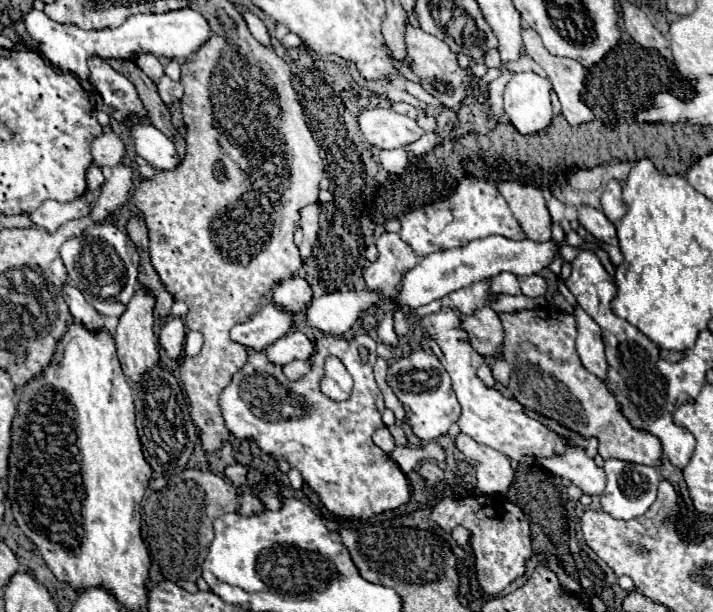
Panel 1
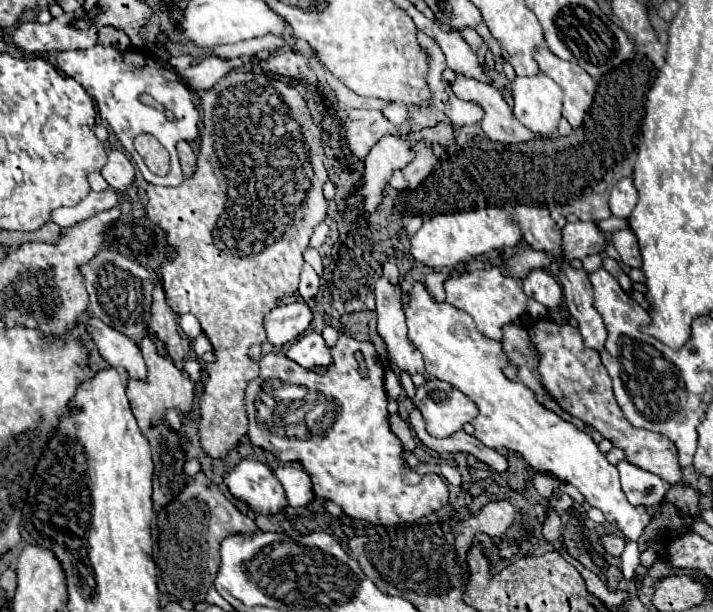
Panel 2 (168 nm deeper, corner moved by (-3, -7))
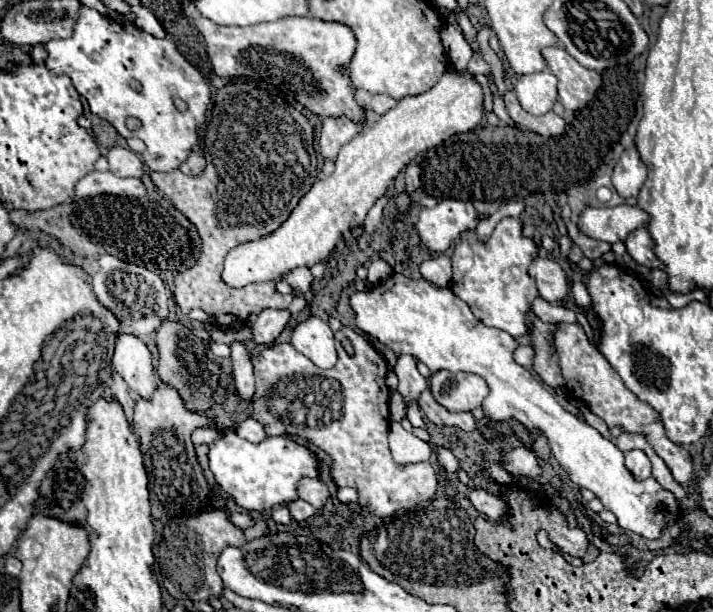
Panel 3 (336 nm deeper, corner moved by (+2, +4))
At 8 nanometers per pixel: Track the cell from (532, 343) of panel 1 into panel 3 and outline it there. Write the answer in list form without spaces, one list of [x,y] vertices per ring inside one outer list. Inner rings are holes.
[[[578,322],[556,324],[556,328],[554,328],[554,348],[558,352],[558,364],[560,364],[562,376],[566,380],[566,394],[574,394],[574,388],[576,388],[576,398],[580,402],[584,402],[590,408],[590,412],[600,416],[608,424],[608,428],[620,426],[624,432],[642,434],[648,440],[648,444],[654,448],[654,452],[666,462],[666,466],[670,468],[676,482],[680,482],[682,486],[688,486],[690,480],[692,480],[692,458],[690,458],[688,450],[682,448],[682,446],[672,444],[672,440],[666,436],[666,430],[664,430],[664,424],[662,424],[658,412],[654,412],[648,404],[640,402],[622,384],[620,376],[614,372],[614,368],[602,356],[598,346],[590,342],[584,328]]]

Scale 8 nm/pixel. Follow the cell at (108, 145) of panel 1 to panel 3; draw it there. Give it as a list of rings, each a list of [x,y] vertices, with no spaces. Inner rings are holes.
[[[114,146],[108,150],[106,160],[110,164],[110,172],[118,178],[128,178],[128,176],[142,176],[144,174],[144,164],[140,162],[138,154],[134,154],[128,148]]]

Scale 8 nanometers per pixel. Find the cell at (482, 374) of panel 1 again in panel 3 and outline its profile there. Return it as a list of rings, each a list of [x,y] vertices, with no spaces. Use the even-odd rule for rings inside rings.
[[[520,346],[514,352],[514,360],[524,366],[524,368],[530,368],[532,366],[532,348],[530,346]]]

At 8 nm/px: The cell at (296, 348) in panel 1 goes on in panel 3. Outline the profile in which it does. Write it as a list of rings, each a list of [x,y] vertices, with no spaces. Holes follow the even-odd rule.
[[[310,316],[300,322],[292,332],[290,344],[320,368],[332,368],[336,364],[334,334],[320,318]]]

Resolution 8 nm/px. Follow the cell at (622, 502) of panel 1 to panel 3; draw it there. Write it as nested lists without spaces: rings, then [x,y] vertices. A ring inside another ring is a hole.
[[[630,450],[624,452],[624,456],[626,456],[626,468],[632,472],[636,480],[646,480],[652,476],[652,464],[642,450]]]

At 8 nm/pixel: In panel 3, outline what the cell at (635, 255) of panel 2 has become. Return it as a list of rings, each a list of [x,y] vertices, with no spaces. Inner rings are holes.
[[[638,228],[638,230],[630,232],[630,236],[626,238],[624,246],[626,246],[626,252],[628,252],[638,264],[648,266],[648,268],[662,268],[662,262],[660,262],[660,260],[654,256],[654,252],[652,252],[654,242],[652,242],[652,238],[650,238],[650,234],[648,234],[646,228]]]

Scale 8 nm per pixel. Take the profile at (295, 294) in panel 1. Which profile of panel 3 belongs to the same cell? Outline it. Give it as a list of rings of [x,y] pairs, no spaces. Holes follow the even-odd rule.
[[[278,308],[262,310],[258,314],[258,320],[252,326],[254,342],[272,344],[280,336],[280,332],[288,324],[288,320],[290,320],[290,312],[288,310],[278,310]]]

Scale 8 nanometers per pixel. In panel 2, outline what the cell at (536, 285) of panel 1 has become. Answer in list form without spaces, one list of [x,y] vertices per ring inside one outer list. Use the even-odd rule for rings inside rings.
[[[535,269],[523,279],[523,291],[527,297],[543,303],[547,309],[555,309],[561,303],[563,289],[559,281],[545,269]]]

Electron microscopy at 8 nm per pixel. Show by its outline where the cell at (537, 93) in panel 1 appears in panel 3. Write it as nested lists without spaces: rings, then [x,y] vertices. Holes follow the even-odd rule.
[[[550,70],[520,76],[514,86],[520,106],[534,116],[550,112],[556,102],[556,82],[558,80]]]

